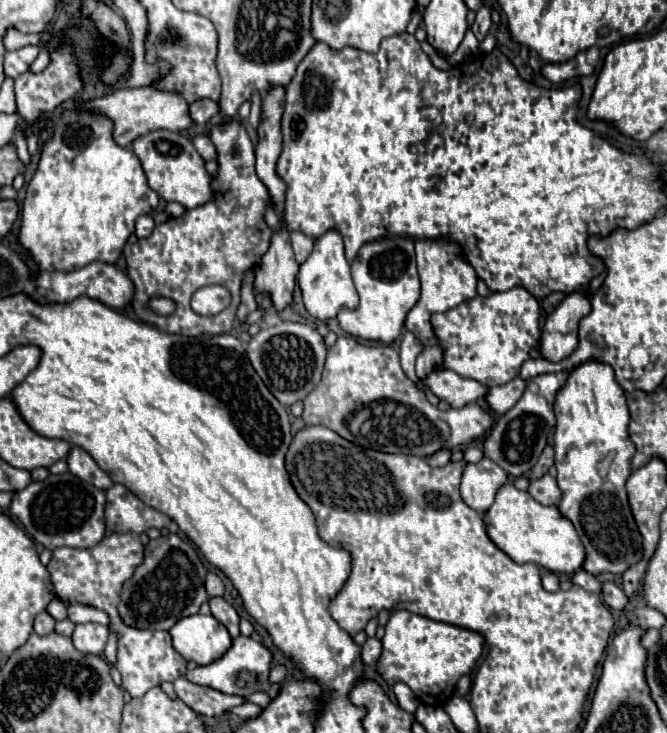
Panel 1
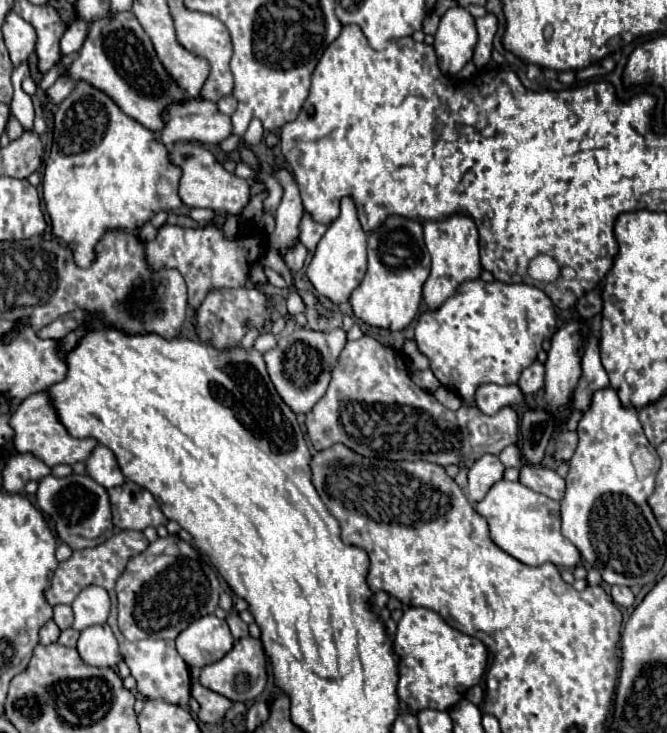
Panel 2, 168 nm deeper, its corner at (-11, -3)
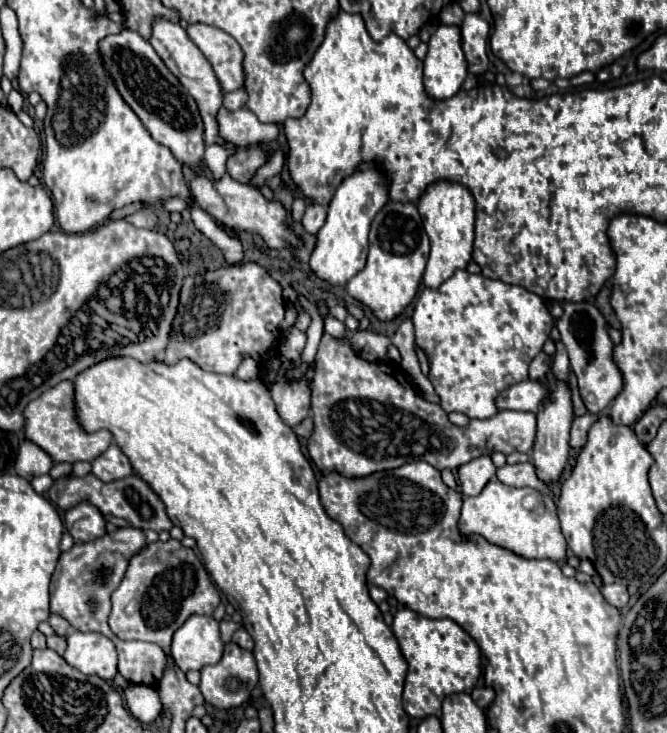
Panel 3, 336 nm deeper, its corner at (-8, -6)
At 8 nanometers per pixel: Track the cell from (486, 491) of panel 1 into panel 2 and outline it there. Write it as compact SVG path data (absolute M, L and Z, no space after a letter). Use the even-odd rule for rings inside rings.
M483 455L479 461L473 463L469 469L469 485L465 489L467 499L471 503L479 503L485 493L499 481L503 479L503 463L497 459L497 455Z

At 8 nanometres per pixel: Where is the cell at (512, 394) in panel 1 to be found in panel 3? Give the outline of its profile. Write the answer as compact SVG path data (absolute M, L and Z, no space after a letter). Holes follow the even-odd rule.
M540 352L532 362L530 362L530 370L528 370L528 378L530 380L542 380L548 370L550 370L550 364L552 364L552 358L544 352Z

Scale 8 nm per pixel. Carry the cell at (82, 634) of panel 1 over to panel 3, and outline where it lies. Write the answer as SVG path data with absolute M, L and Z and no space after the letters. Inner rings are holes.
M76 630L76 632L70 632L66 640L68 640L68 648L64 652L64 660L70 666L80 670L82 674L88 674L88 676L96 674L104 680L112 680L116 676L116 672L118 672L118 654L116 654L116 648L114 648L110 638L106 638L100 632L78 632Z

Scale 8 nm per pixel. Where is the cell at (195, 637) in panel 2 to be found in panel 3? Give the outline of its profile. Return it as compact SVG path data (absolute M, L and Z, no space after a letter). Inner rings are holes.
M190 616L174 634L170 648L180 670L200 670L202 666L220 662L224 642L220 638L218 620L212 616Z

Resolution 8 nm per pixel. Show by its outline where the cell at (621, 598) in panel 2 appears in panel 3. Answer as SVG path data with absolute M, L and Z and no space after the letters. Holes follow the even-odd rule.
M606 584L602 588L602 596L616 608L624 608L628 604L628 590L624 584Z

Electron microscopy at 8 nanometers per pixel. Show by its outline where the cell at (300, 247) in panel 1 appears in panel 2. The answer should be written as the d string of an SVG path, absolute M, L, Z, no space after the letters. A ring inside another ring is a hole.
M305 211L303 213L303 219L301 219L301 225L299 225L299 231L301 231L299 233L301 243L309 249L309 253L313 253L315 243L319 243L319 239L323 237L323 231L327 231L327 225L313 221L311 215Z

